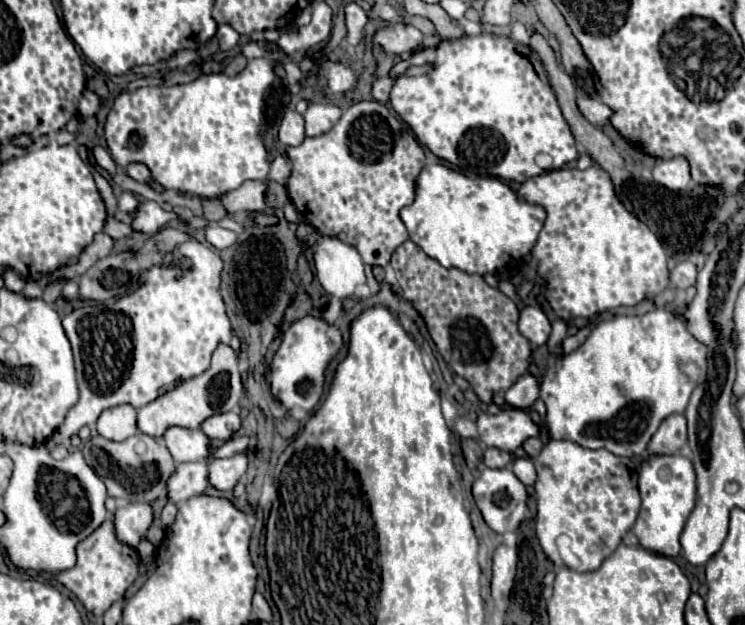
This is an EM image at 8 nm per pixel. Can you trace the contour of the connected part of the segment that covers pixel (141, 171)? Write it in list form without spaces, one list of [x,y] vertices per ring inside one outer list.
[[[130,164],[126,168],[126,172],[128,172],[130,178],[134,178],[136,182],[142,182],[142,184],[150,184],[150,180],[152,180],[150,170],[144,164]]]

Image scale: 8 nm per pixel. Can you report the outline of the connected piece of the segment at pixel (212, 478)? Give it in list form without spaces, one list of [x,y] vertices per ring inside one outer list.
[[[244,454],[212,460],[208,466],[208,484],[220,492],[230,492],[236,486],[236,482],[246,474],[246,468],[248,460]]]

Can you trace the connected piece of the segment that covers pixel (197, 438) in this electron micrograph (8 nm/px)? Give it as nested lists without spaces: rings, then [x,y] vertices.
[[[172,426],[172,430],[164,434],[164,444],[176,464],[204,460],[210,448],[210,440],[202,430],[188,430],[178,426]]]

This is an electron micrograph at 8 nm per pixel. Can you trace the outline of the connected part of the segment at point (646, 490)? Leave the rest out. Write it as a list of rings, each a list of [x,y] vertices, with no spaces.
[[[648,456],[642,464],[638,488],[642,508],[634,524],[638,542],[656,554],[674,558],[680,554],[680,534],[696,503],[696,474],[692,462],[682,456]]]

